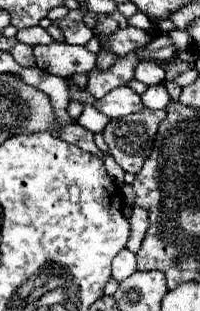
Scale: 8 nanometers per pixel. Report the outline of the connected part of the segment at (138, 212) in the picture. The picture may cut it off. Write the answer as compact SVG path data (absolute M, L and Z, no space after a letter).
M134 207L128 223L130 223L130 239L128 239L126 247L128 247L132 253L136 253L136 251L140 249L140 243L142 243L142 239L144 239L146 227L148 227L148 213L146 213L144 209L140 209L140 207Z

